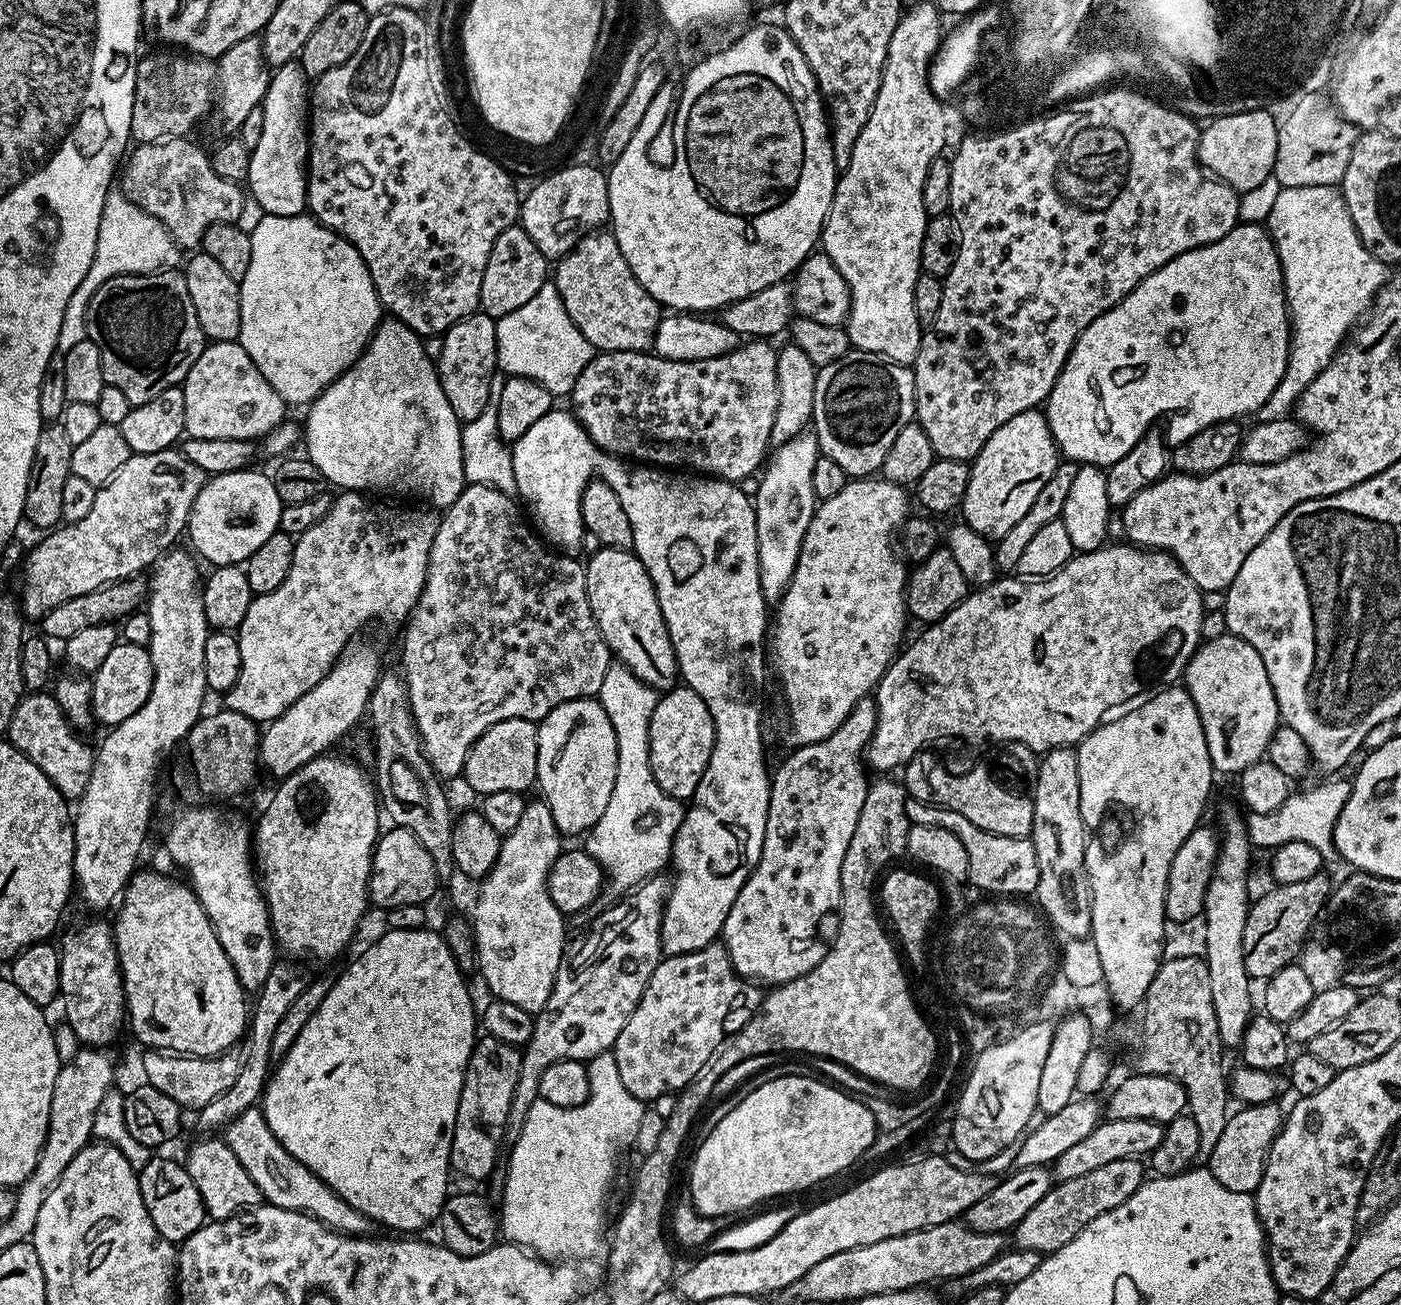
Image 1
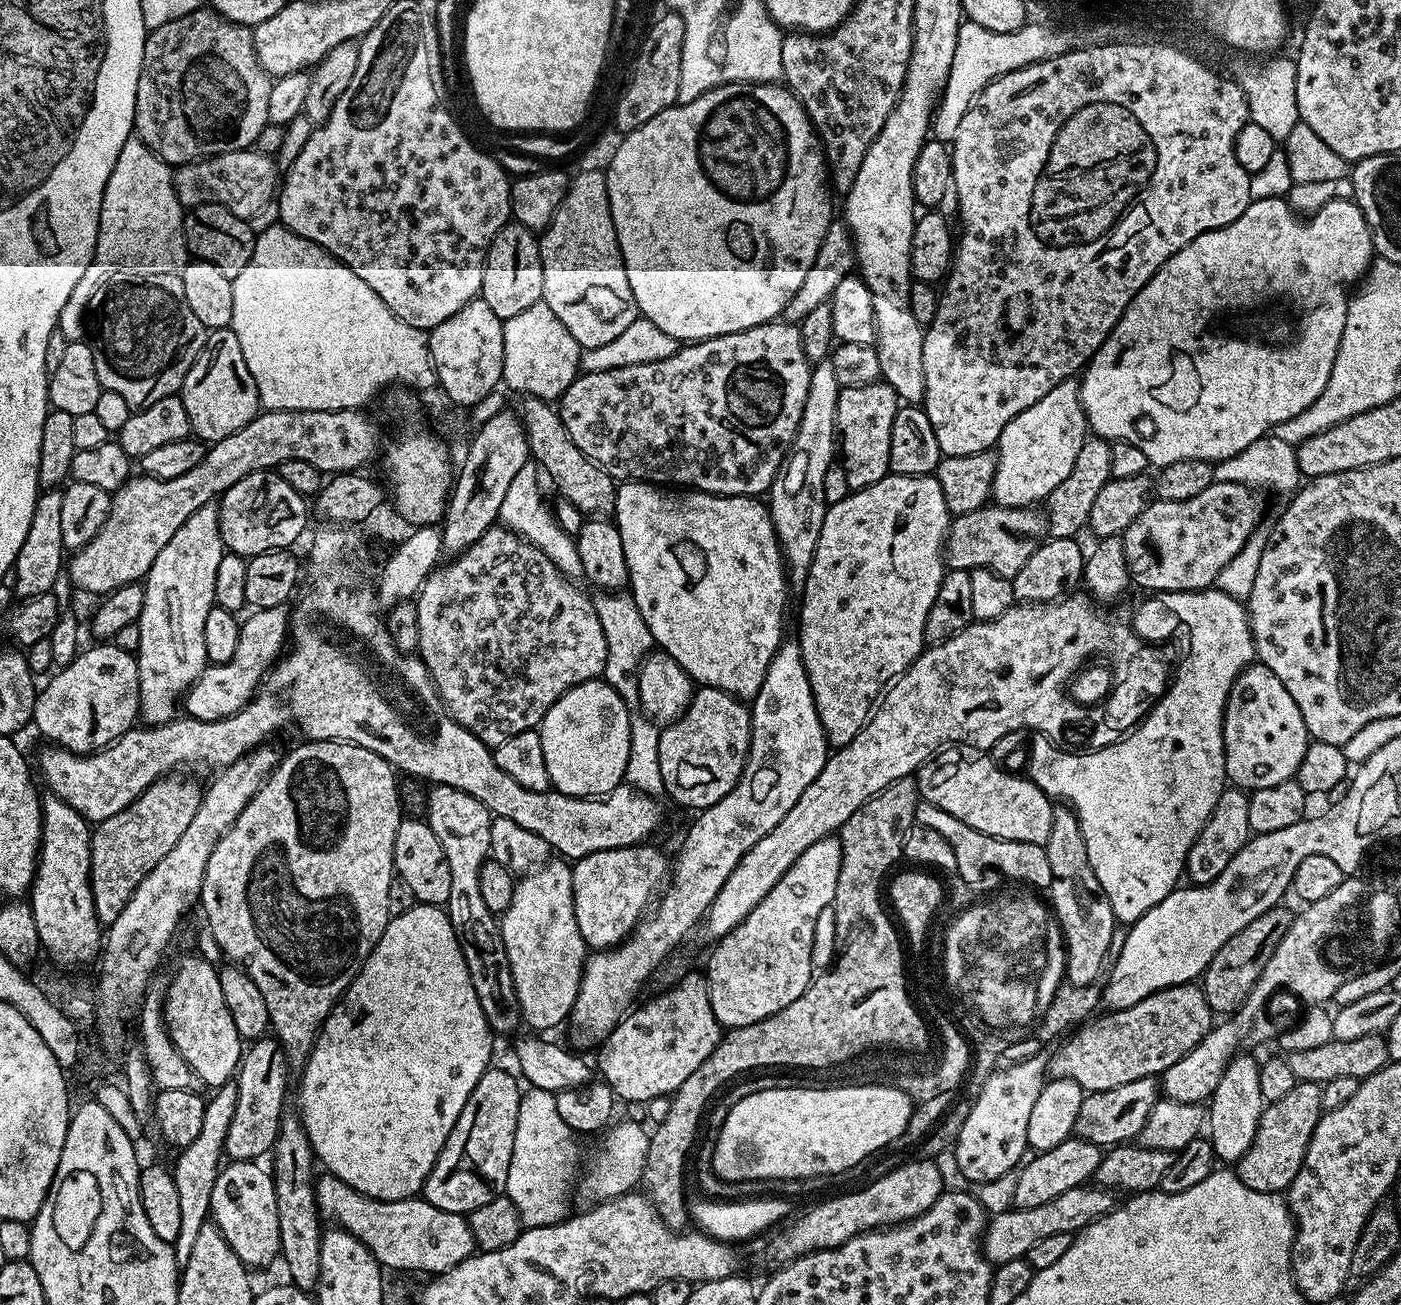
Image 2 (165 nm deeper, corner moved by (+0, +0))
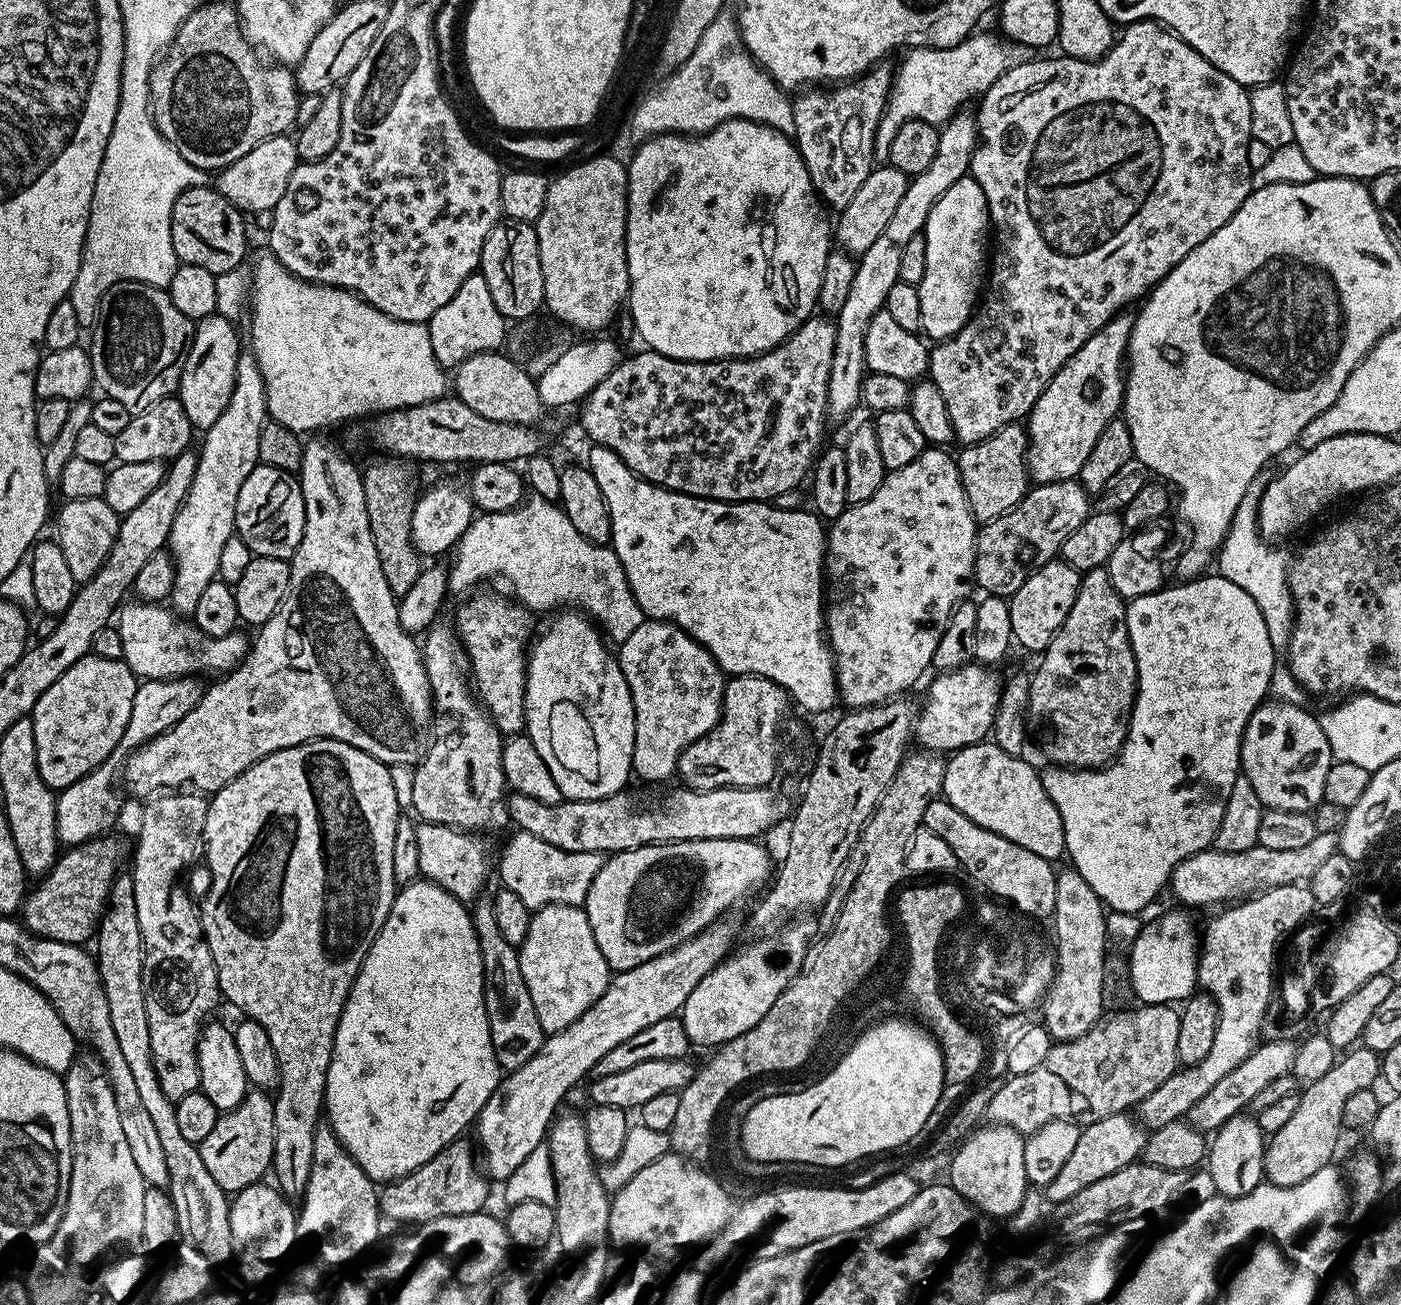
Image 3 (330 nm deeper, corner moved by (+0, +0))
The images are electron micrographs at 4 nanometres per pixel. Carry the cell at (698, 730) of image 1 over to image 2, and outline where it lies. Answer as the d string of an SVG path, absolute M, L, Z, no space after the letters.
M697 687L692 701L677 720L663 725L658 742L664 792L684 808L714 806L740 780L752 741L752 714L745 701L717 688Z

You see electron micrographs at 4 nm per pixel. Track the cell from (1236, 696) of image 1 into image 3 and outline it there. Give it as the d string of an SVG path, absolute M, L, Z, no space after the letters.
M1268 698L1256 707L1250 722L1246 722L1240 747L1240 770L1250 782L1250 786L1254 786L1254 794L1258 794L1265 809L1312 814L1316 807L1324 804L1326 774L1330 774L1334 757L1319 719L1315 715L1312 717L1306 709L1307 707L1298 704L1290 704L1287 700Z

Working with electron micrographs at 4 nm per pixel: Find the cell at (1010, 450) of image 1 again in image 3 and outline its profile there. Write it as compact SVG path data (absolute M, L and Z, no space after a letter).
M1131 315L1113 316L1110 322L1106 322L1106 326L1102 326L1102 330L1098 330L1068 359L1066 366L1062 366L1058 374L1054 374L1054 378L1028 413L1026 417L1028 474L1036 484L1077 479L1082 466L1086 466L1086 458L1090 458L1090 450L1094 450L1094 442L1098 442L1102 430L1106 430L1108 423L1121 415L1124 403L1126 357L1133 323Z

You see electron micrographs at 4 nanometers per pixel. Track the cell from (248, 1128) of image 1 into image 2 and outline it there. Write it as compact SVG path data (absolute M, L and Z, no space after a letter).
M331 1174L319 1177L316 1184L316 1205L320 1207L320 1215L325 1221L342 1227L358 1242L362 1242L374 1254L374 1258L380 1263L381 1269L393 1268L396 1272L428 1272L427 1274L439 1274L458 1266L465 1258L473 1255L476 1243L472 1237L472 1231L467 1219L461 1213L438 1210L438 1206L430 1206L423 1198L411 1200L379 1200L370 1198L354 1186L346 1186L342 1178Z

